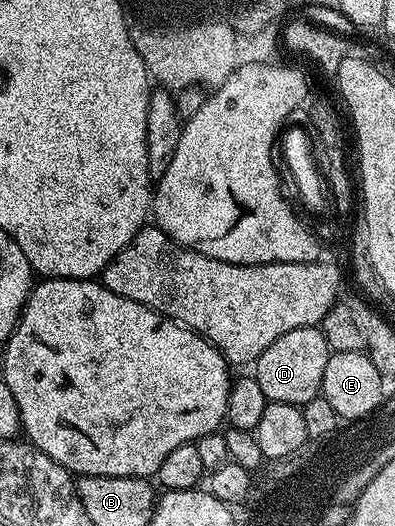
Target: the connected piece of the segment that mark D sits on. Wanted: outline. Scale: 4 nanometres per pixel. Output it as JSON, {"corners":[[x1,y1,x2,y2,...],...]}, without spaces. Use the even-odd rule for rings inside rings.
{"corners":[[321,326,292,329,292,333,284,333,284,337,276,337,264,353,253,364,252,374,260,381,260,389,264,389,264,397,272,403,287,403,302,407,308,401,319,398,324,368,331,357,328,341,324,341]]}

